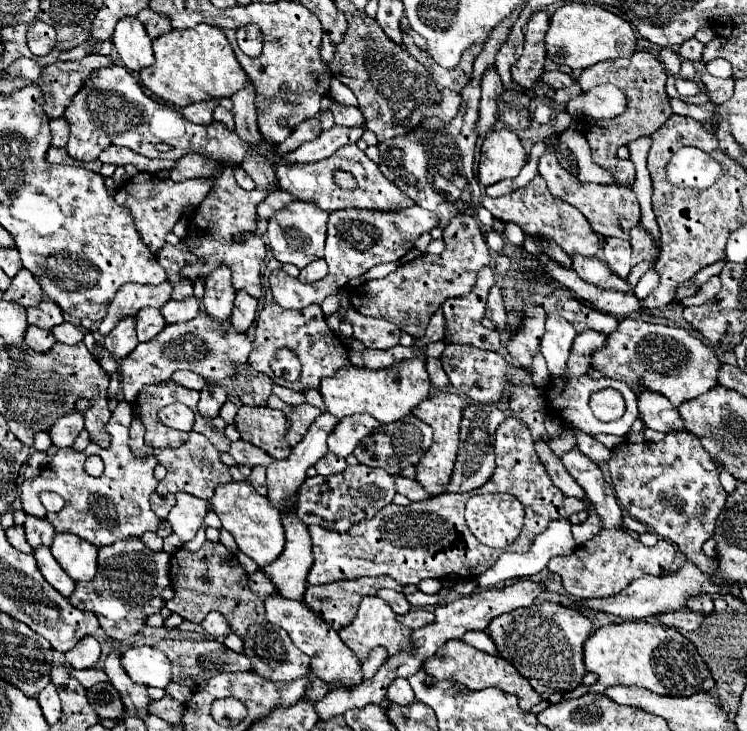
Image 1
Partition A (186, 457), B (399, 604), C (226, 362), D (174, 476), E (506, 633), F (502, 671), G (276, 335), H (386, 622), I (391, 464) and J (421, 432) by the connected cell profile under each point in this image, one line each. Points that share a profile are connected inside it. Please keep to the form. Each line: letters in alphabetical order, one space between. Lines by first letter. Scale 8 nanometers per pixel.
A D
B
C
E
F
G
H
I J

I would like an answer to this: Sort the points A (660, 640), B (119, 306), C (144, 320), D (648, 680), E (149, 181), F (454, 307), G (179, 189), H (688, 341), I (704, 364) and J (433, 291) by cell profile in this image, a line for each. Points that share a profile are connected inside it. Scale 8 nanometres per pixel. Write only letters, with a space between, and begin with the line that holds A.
A D
B
C
E G
F
H I
J

